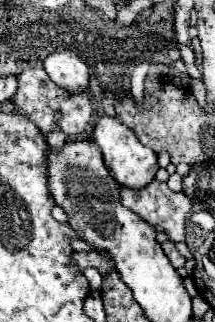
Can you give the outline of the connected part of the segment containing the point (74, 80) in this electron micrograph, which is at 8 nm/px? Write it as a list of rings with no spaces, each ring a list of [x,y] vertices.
[[[62,50],[46,56],[44,70],[58,86],[66,88],[70,94],[76,94],[88,86],[88,66],[74,52]]]

